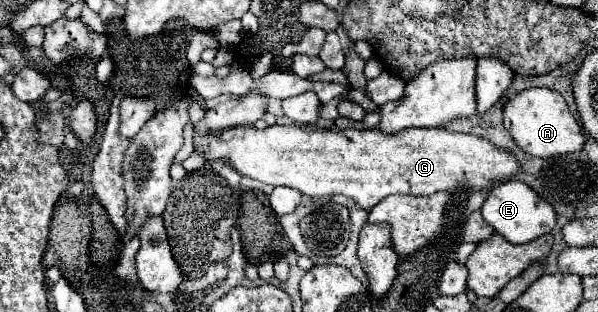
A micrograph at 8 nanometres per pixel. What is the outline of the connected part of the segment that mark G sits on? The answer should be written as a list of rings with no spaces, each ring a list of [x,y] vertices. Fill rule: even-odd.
[[[253,126],[227,128],[211,134],[193,132],[195,152],[203,154],[207,162],[225,160],[229,162],[241,176],[249,176],[263,184],[271,186],[291,186],[301,194],[321,198],[345,194],[355,200],[363,210],[371,210],[389,194],[413,194],[413,196],[429,196],[435,192],[451,192],[455,186],[467,186],[469,190],[481,190],[491,186],[493,182],[503,182],[505,176],[517,174],[519,164],[513,154],[491,146],[491,142],[483,138],[475,138],[469,134],[459,134],[443,128],[407,128],[395,134],[379,132],[379,130],[355,130],[355,128],[331,128],[323,130],[319,126],[267,126],[265,130],[257,130]]]

